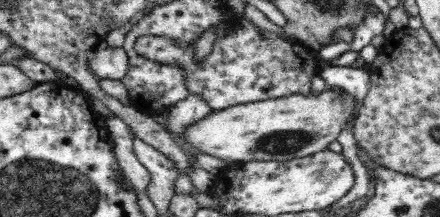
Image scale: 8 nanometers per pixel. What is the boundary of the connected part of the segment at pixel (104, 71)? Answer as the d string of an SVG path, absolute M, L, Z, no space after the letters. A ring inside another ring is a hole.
M124 48L94 49L94 59L89 66L102 79L121 80L129 70L129 57Z

